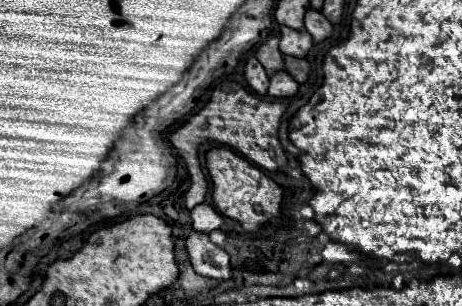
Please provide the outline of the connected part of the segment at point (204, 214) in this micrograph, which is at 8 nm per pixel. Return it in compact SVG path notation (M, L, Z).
M207 203L191 209L191 219L193 219L193 229L197 233L211 233L223 225L223 215Z

